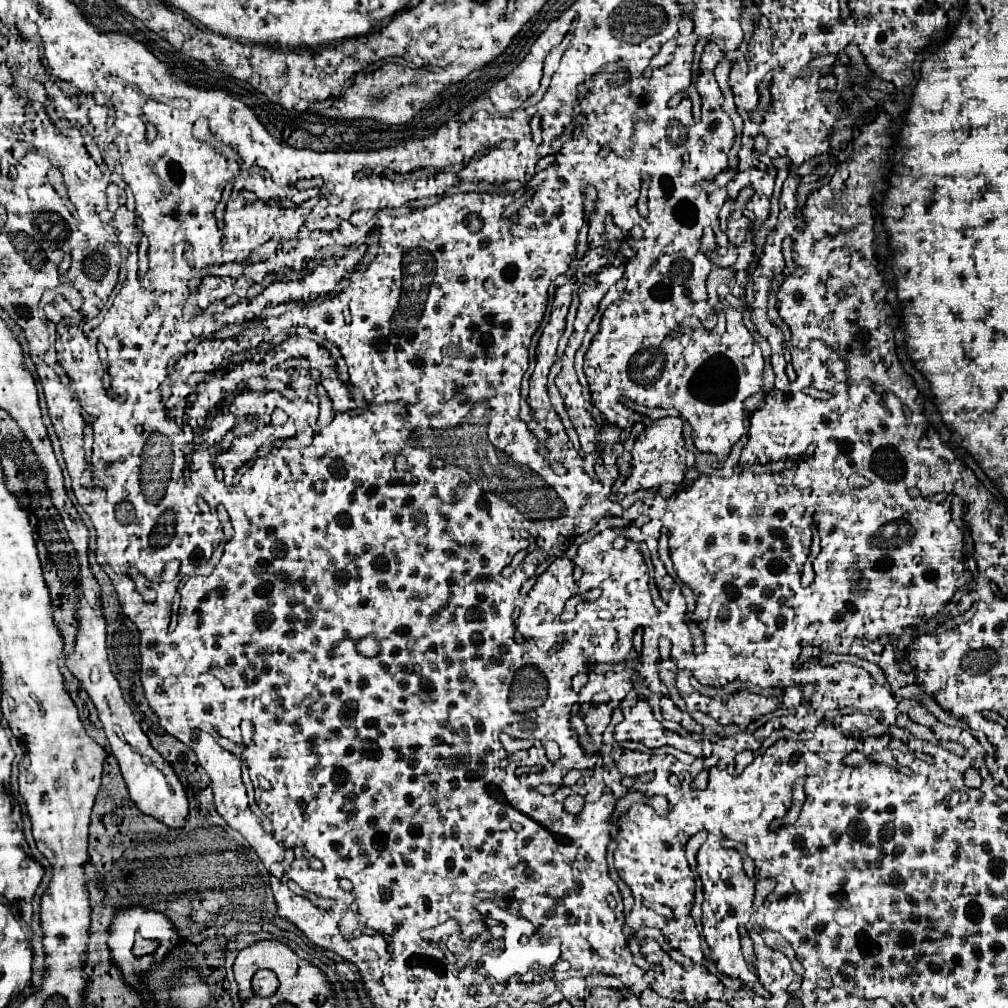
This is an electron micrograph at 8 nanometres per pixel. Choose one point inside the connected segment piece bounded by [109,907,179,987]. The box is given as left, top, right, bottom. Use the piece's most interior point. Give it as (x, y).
(150, 925)

